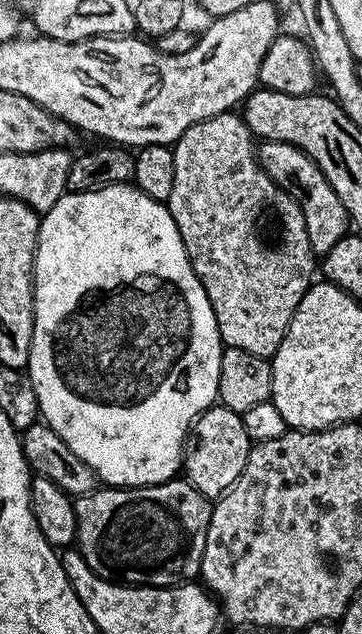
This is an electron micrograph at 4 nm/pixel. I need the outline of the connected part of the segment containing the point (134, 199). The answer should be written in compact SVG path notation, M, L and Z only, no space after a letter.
M132 183L116 184L110 188L100 188L94 192L66 191L65 195L59 198L59 202L55 202L55 206L51 206L51 210L41 216L41 229L37 235L37 256L33 260L33 308L33 341L31 342L27 371L31 382L35 386L37 407L40 415L43 417L44 423L50 424L55 430L55 434L59 434L59 438L63 438L63 442L67 442L67 446L71 446L71 450L75 450L75 454L79 454L79 458L83 458L83 462L87 462L87 466L91 466L91 470L96 474L98 481L104 482L106 485L114 488L146 488L149 484L162 484L164 480L174 479L183 468L185 437L188 436L193 421L201 413L214 407L217 400L217 391L219 390L219 362L221 361L223 345L221 335L217 329L217 323L215 322L215 314L211 310L211 302L207 298L207 294L203 290L203 286L191 266L189 255L183 246L183 238L179 238L179 230L171 218L168 207L162 201L152 200L150 196L143 194Z

